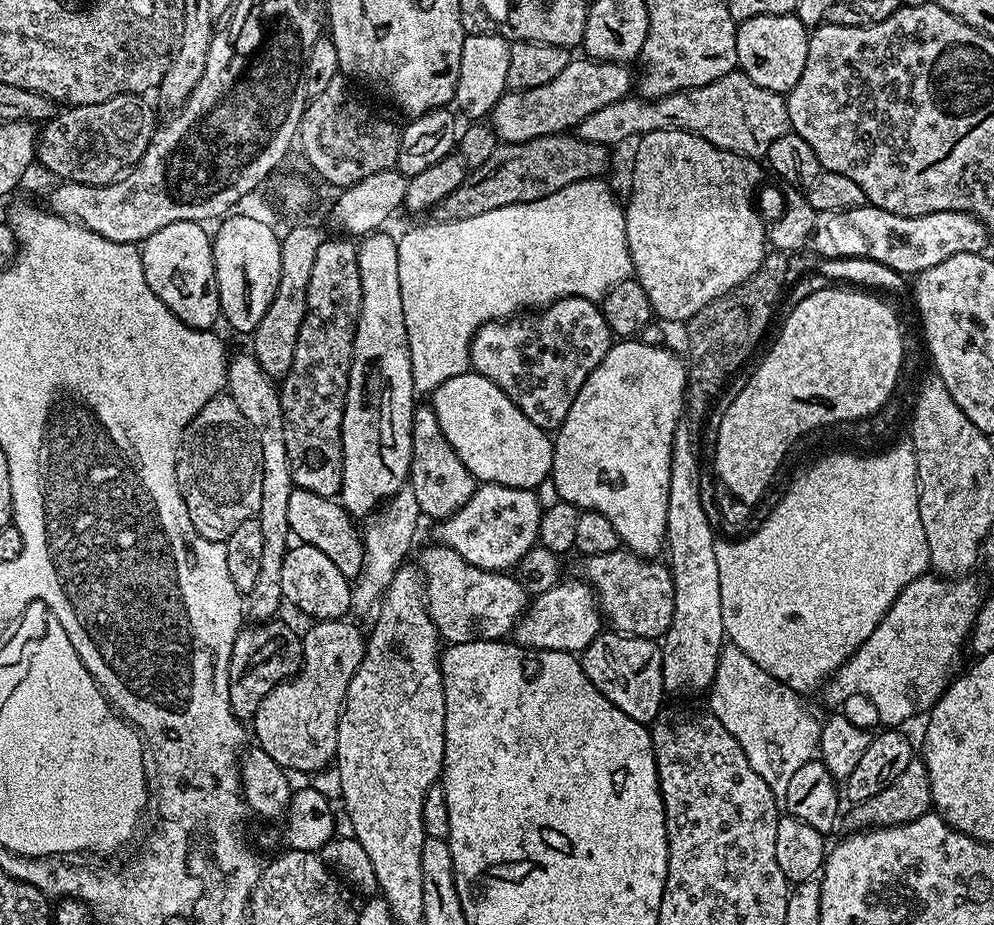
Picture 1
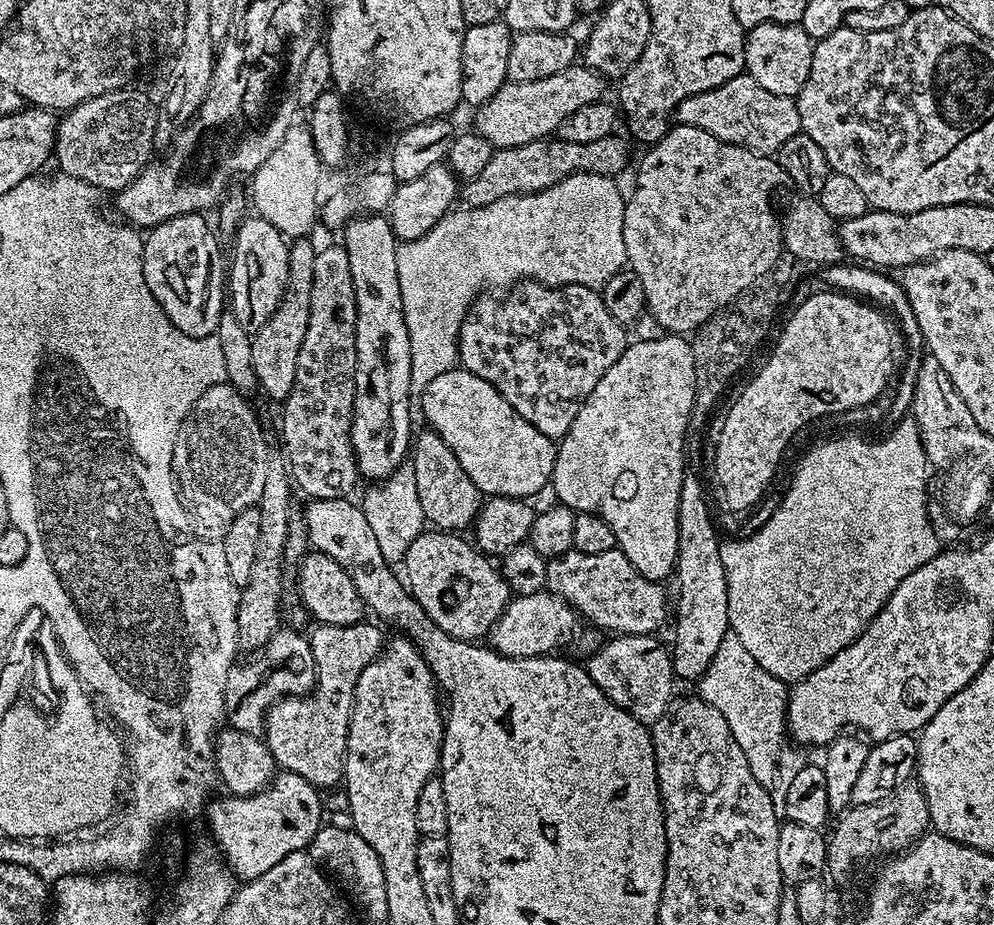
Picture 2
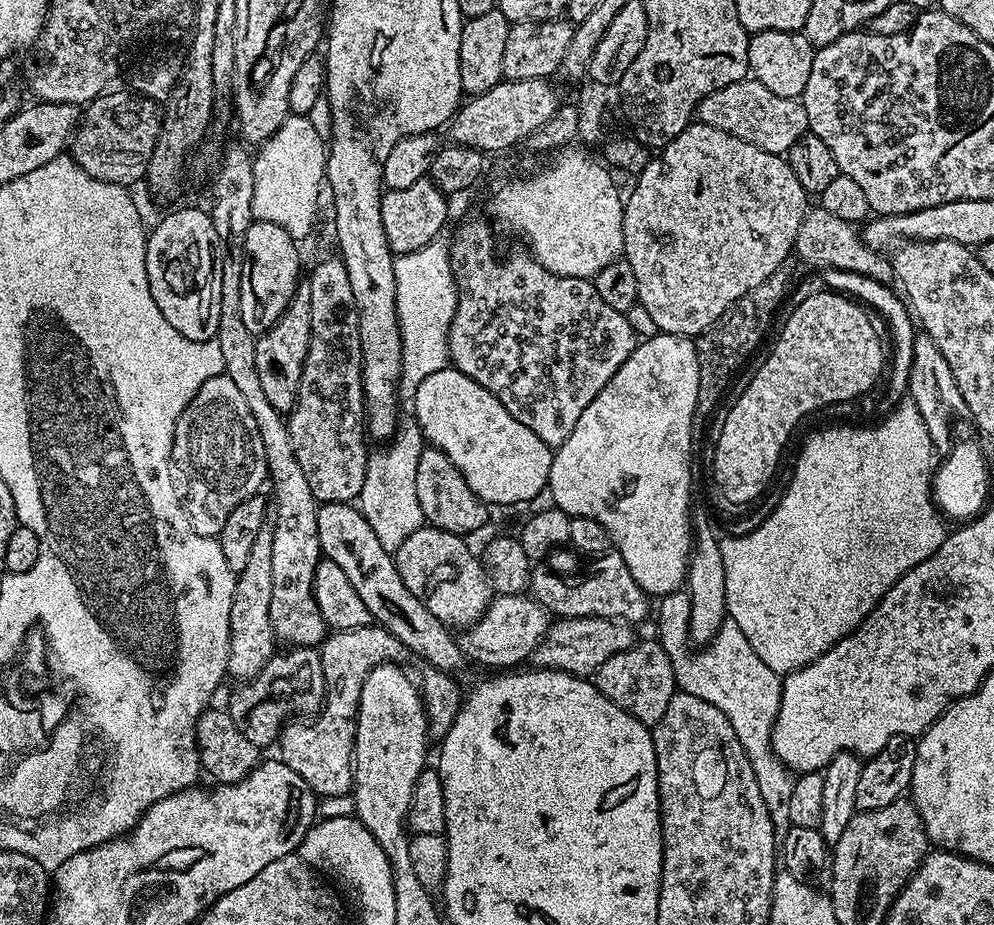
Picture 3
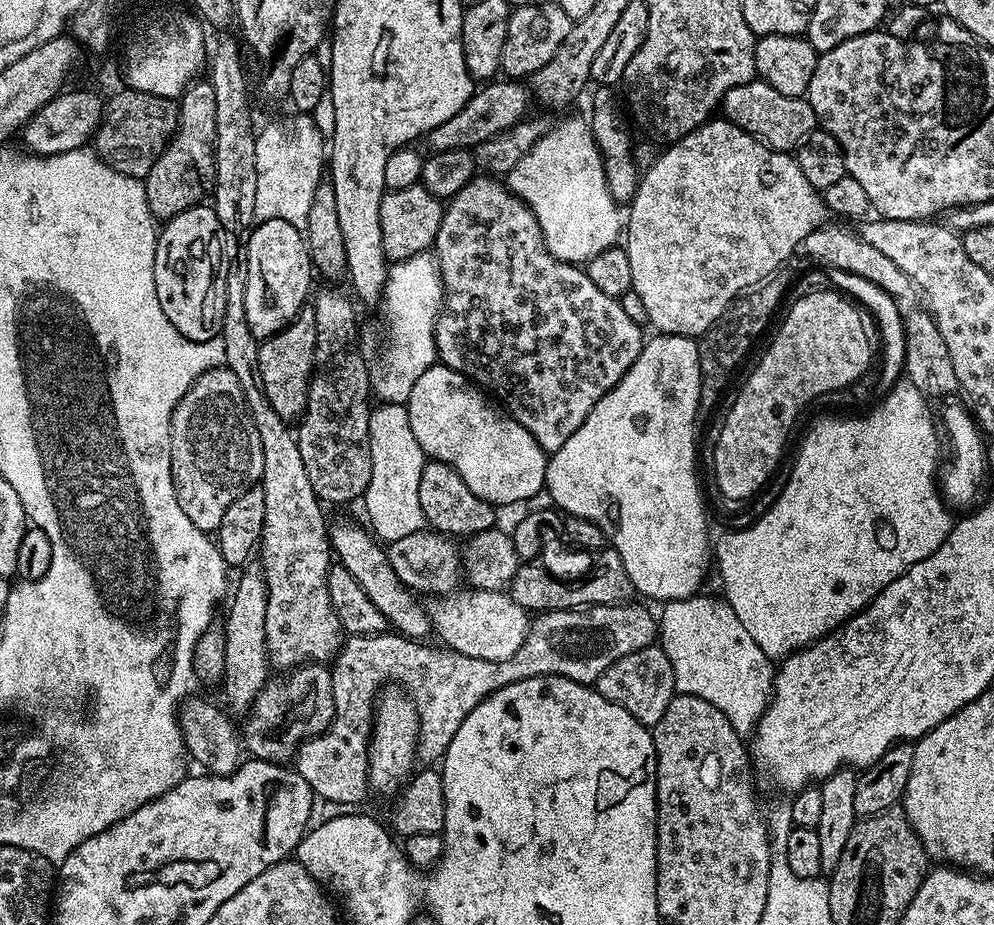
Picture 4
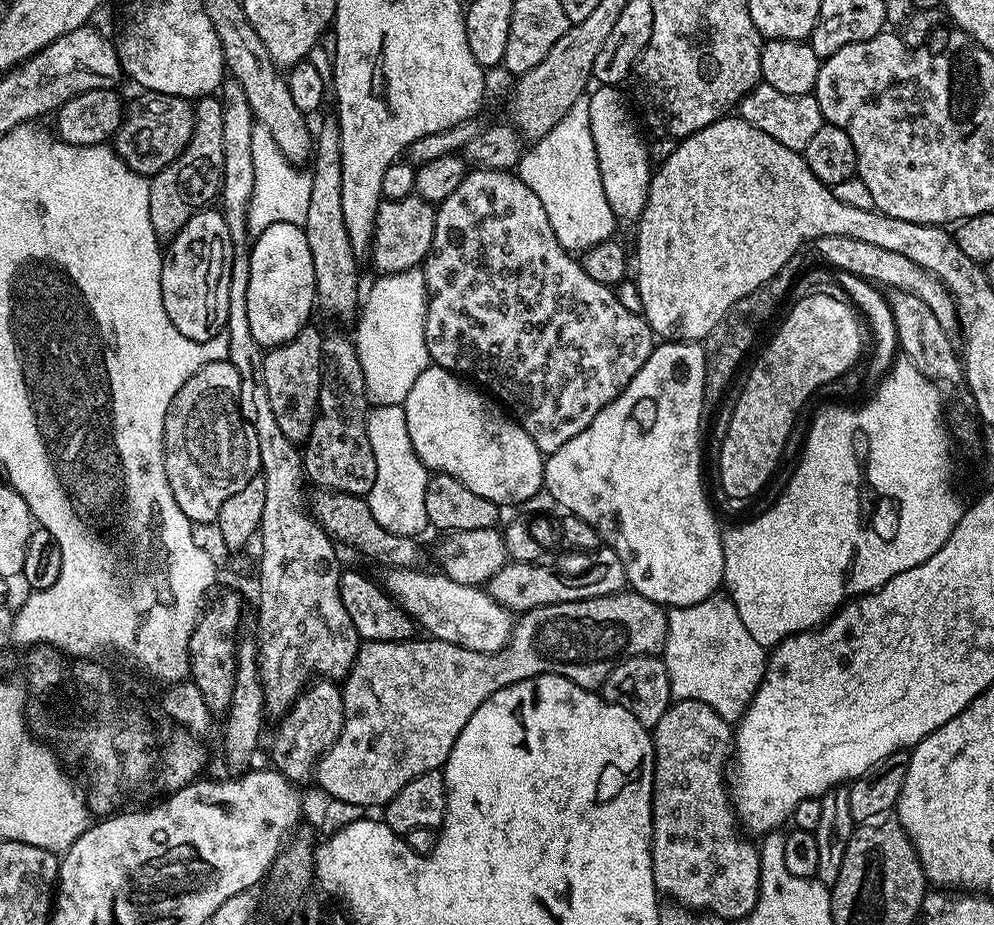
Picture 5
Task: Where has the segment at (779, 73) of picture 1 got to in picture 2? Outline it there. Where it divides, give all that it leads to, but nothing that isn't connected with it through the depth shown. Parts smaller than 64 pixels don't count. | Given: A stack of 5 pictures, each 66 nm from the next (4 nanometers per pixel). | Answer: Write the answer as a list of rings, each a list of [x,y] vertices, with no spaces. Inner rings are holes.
[[[759,24],[747,29],[744,37],[744,67],[747,75],[770,90],[770,94],[797,97],[810,78],[814,41],[795,24]]]

